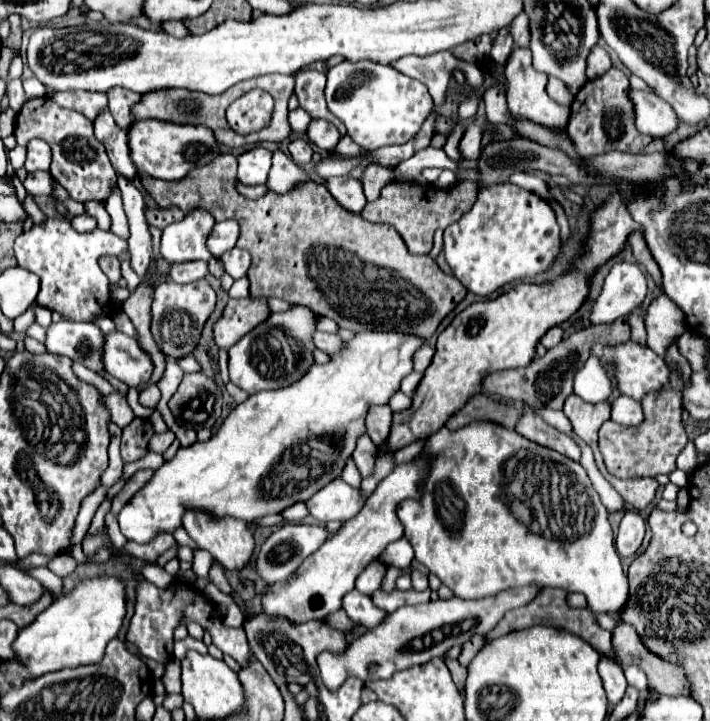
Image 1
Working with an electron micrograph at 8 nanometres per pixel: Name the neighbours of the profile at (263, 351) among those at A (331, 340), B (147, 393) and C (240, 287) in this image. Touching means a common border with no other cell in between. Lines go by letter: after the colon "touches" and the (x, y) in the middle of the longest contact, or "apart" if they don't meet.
A: touches (313, 339)
B: apart
C: apart

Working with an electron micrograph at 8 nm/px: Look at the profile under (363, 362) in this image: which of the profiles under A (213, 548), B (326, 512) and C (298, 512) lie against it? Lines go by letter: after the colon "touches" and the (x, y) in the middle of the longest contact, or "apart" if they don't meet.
A: touches (212, 518)
B: touches (323, 487)
C: touches (291, 505)

